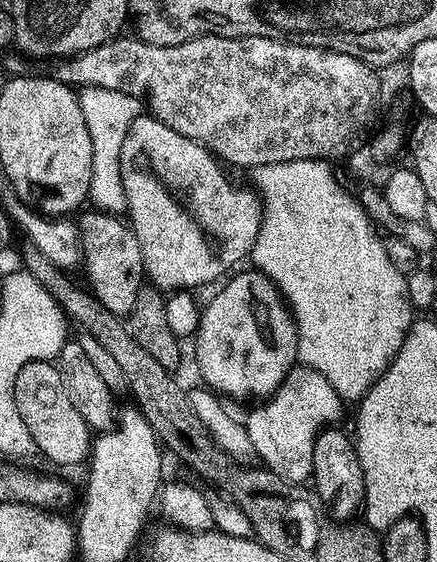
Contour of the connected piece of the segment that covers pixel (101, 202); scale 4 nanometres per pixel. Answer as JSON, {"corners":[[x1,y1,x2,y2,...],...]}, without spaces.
{"corners":[[84,87,78,92,81,113,89,128,89,141,93,141,93,173,89,181,89,199,98,210,107,215,122,216,125,211,123,185,119,181,119,154,121,141,129,133,129,125,141,114,140,100,113,89]]}

